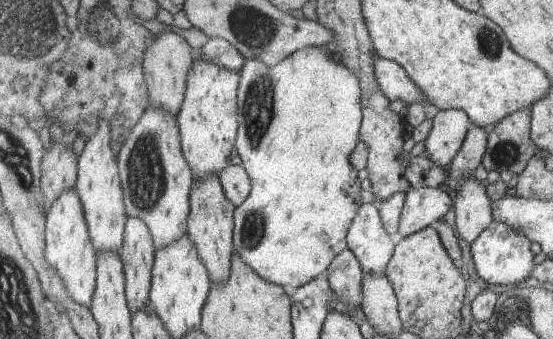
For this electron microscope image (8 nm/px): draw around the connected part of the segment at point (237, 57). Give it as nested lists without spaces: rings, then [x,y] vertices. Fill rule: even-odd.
[[[211,37],[209,41],[196,52],[196,59],[203,59],[212,64],[220,64],[224,68],[240,73],[245,66],[245,56],[226,38]]]

